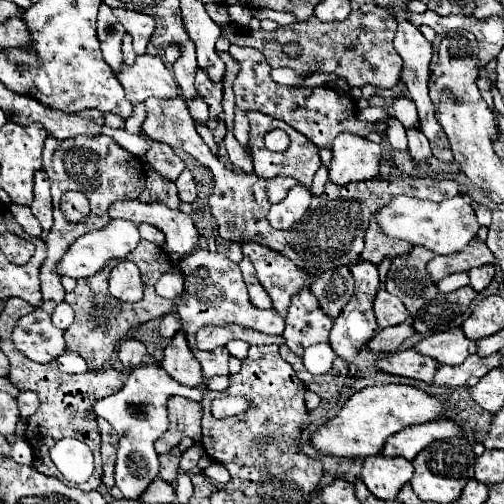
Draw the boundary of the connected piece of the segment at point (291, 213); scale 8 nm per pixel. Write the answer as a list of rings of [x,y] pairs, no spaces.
[[[296,185],[288,191],[288,197],[278,203],[272,205],[266,219],[274,229],[290,229],[294,223],[298,223],[302,219],[302,215],[306,213],[308,205],[310,205],[310,189],[304,185]]]

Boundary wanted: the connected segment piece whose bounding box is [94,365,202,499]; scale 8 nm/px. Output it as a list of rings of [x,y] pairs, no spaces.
[[[140,365],[128,375],[124,387],[106,399],[94,403],[94,413],[106,419],[114,431],[118,433],[118,453],[116,453],[116,487],[124,493],[126,499],[138,499],[142,491],[150,485],[152,479],[158,477],[158,453],[154,451],[154,441],[162,437],[168,429],[168,411],[166,401],[172,395],[182,395],[186,399],[202,399],[200,389],[190,389],[174,381],[162,367],[158,365]]]

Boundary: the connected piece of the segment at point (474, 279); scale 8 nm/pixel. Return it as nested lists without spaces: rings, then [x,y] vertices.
[[[478,267],[474,271],[468,271],[468,275],[470,275],[470,287],[480,293],[494,279],[494,267]]]

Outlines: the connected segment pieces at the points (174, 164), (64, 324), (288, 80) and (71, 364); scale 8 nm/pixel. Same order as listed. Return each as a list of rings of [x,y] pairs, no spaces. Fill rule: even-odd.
[[[152,141],[152,147],[146,151],[146,157],[150,167],[170,181],[176,181],[178,175],[184,171],[184,163],[180,161],[180,157],[164,143]]]
[[[60,303],[52,313],[52,321],[60,329],[68,329],[72,325],[72,319],[74,319],[74,311],[68,303]]]
[[[276,68],[271,71],[271,78],[278,84],[294,86],[305,80],[304,76],[297,75],[290,68]]]
[[[64,351],[56,361],[58,361],[58,367],[64,373],[84,373],[84,371],[88,371],[86,361],[74,351]]]

